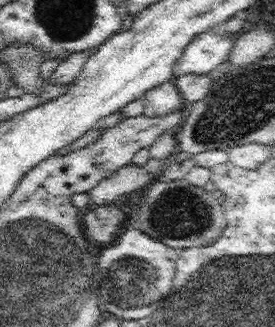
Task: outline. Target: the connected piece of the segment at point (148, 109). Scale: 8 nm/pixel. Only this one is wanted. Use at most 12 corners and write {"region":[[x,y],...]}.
{"region":[[172,80],[146,92],[141,116],[155,120],[179,112]]}

